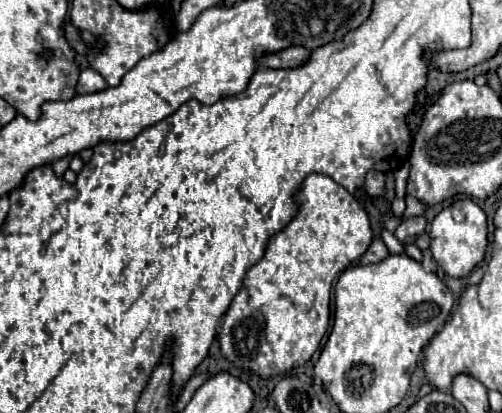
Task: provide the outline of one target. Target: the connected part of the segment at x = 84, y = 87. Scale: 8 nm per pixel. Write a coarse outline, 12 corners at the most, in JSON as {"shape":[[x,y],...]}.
{"shape":[[88,67],[80,73],[76,93],[106,89],[98,71]]}

